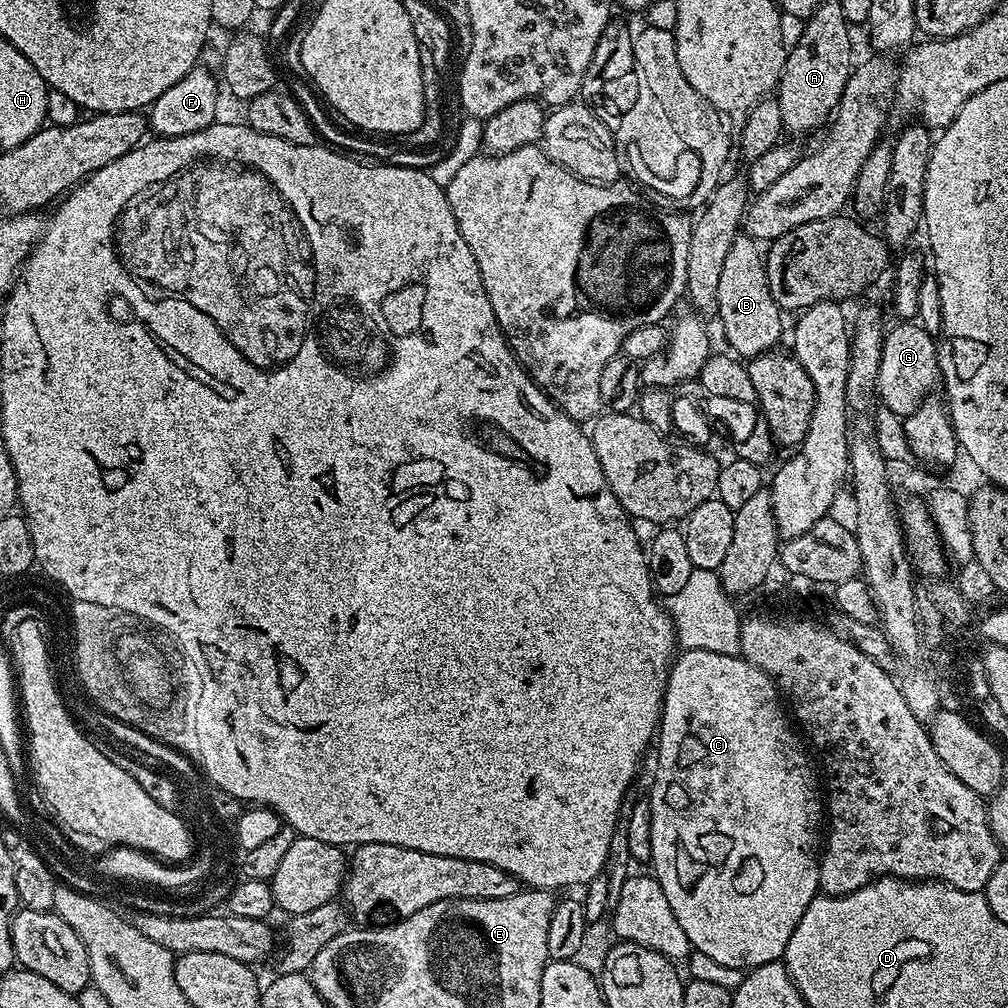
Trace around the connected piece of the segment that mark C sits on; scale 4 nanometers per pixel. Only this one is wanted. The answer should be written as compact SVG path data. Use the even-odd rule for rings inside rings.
M710 650L681 651L668 669L668 685L664 691L664 708L660 711L658 743L655 745L657 772L652 780L652 796L647 797L652 843L650 867L653 868L651 871L656 881L662 886L662 894L666 894L666 902L670 902L670 910L674 910L674 918L678 918L682 931L695 951L706 954L706 958L714 958L714 962L722 966L741 970L777 963L783 957L786 946L790 942L790 934L794 934L794 926L802 922L802 914L806 914L806 906L810 906L810 902L820 892L818 845L821 843L822 836L816 831L819 828L821 831L822 813L825 811L826 804L822 799L822 788L820 792L820 784L812 773L812 764L804 753L805 745L789 713L785 709L785 713L780 709L780 700L782 704L782 696L776 683L765 672L758 670L758 666L754 666L741 655L710 654Z

